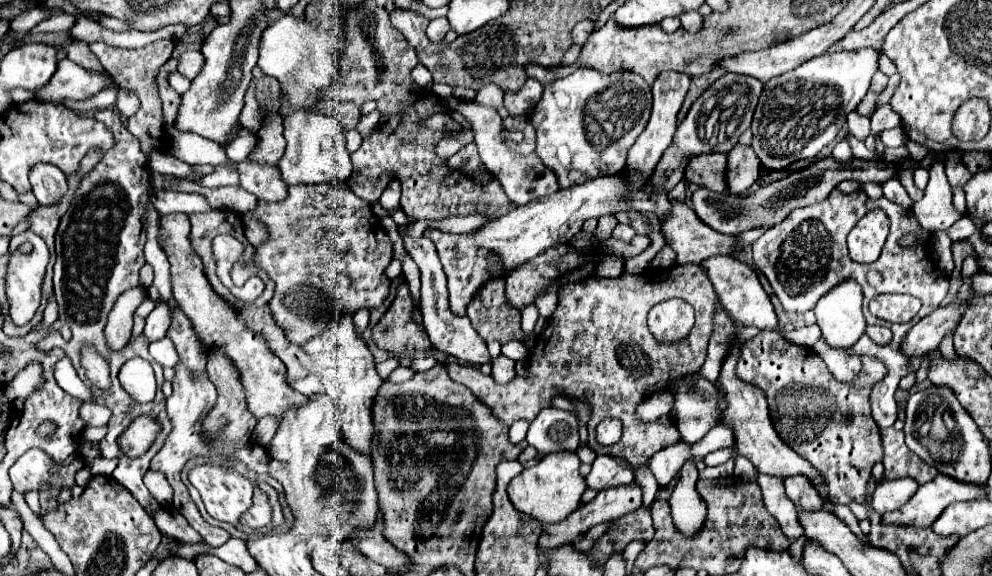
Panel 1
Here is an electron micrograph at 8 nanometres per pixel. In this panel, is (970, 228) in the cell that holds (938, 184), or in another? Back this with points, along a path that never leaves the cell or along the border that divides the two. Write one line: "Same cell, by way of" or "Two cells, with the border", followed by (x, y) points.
Two cells, with the border (946, 231), (954, 223), (960, 220), (963, 217), (963, 215)

